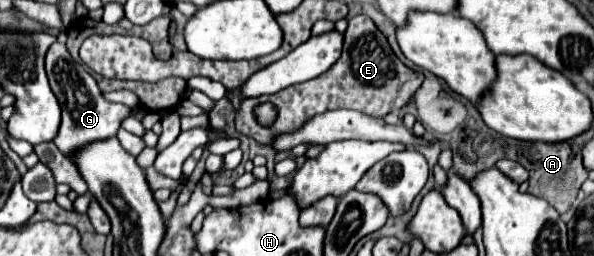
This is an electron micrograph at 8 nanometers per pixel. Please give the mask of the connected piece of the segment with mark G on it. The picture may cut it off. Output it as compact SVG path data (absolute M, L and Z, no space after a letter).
M61 42L51 44L51 48L47 52L45 68L47 68L47 78L51 84L51 90L55 92L57 100L61 104L61 126L59 126L59 134L53 138L53 142L65 156L69 156L77 148L85 146L87 142L105 140L105 138L115 136L117 130L121 128L121 122L125 120L125 116L131 116L131 108L127 108L123 104L111 104L103 98L95 78L79 62L75 62L71 58L65 44L61 44Z

